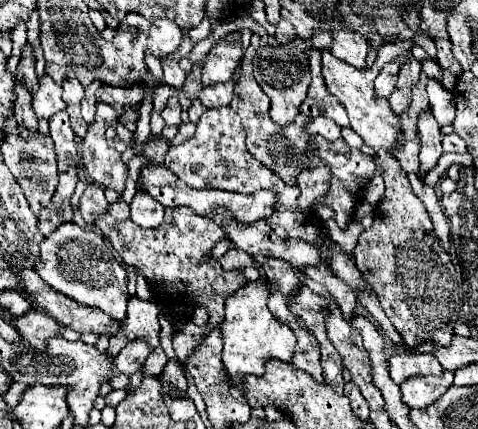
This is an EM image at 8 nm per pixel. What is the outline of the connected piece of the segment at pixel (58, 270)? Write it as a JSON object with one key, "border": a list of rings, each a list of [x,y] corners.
{"border":[[[63,223],[41,241],[39,261],[33,269],[37,275],[59,293],[81,301],[83,305],[97,307],[111,317],[123,321],[127,317],[127,271],[111,253],[109,243],[89,229],[75,223]]]}

